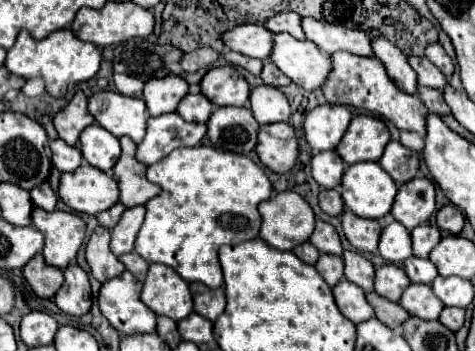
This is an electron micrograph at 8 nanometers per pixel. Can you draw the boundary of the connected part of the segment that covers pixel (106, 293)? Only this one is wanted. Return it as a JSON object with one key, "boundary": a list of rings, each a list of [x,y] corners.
{"boundary":[[[130,271],[108,279],[98,293],[100,313],[120,335],[154,333],[156,313],[140,301],[142,283]]]}

